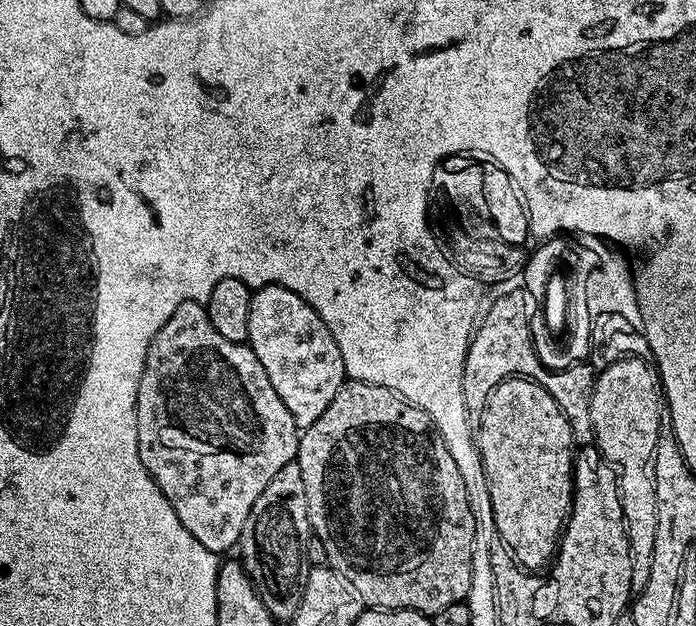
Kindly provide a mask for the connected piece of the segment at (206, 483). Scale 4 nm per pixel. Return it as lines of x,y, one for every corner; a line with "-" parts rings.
184,300
182,306
178,306
178,310
170,314
170,318
166,318
166,326
158,330
158,334
148,347
136,395
136,441
140,461
144,463
164,497
174,506
174,514
178,514
182,526
186,526
186,530
190,530
190,534
194,534
194,538
198,538
198,542
206,546
206,550
223,554
231,548
233,551
239,545
240,535
246,526
246,518
250,518
250,510
254,502
258,502
262,490
270,486
270,478
274,478
274,474
278,474
282,466
295,461
296,451
300,445
300,432
294,418
290,418
290,410
286,410
282,398
278,398
278,390
270,386
270,378
266,378
266,370
262,370
262,362
258,362
258,354
254,354
254,350
246,342
239,344
230,342
230,338
222,338
222,334
214,330
214,322
210,322
208,309
201,301

